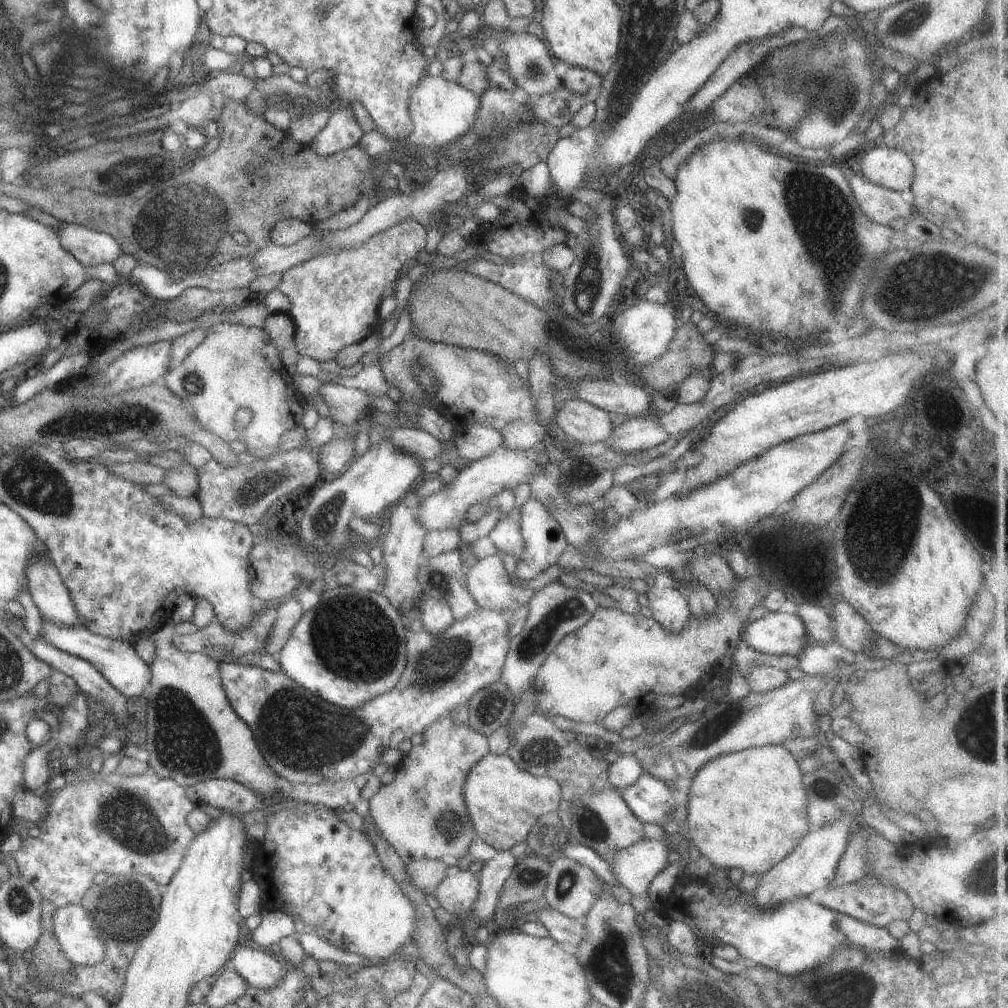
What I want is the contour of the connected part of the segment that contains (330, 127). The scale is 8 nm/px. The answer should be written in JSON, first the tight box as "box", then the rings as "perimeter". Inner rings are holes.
{"box":[308,104,361,157],"perimeter":[[[341,104],[332,110],[324,127],[319,130],[315,138],[309,141],[308,147],[321,157],[329,156],[357,145],[361,133],[351,107]]]}

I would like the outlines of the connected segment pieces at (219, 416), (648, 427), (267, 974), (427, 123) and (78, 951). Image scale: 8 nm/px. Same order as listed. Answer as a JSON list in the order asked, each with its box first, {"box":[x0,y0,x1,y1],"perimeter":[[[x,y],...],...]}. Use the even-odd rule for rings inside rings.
[{"box":[162,323,305,460],"perimeter":[[[239,323],[214,324],[206,330],[204,339],[177,366],[167,369],[162,377],[165,387],[192,408],[192,419],[198,425],[225,442],[241,440],[247,447],[246,453],[255,460],[267,458],[277,451],[279,436],[300,424],[305,407],[305,398],[291,384],[290,375],[280,361],[279,351],[263,327],[248,327]],[[239,408],[247,408],[251,412],[251,420],[241,432],[233,426],[233,416]]]},{"box":[603,415,668,453],"perimeter":[[[637,415],[624,420],[607,435],[603,441],[607,449],[618,453],[645,450],[665,441],[668,438],[658,423],[658,418],[651,415]]]},{"box":[222,941,289,989],"perimeter":[[[240,941],[223,963],[222,970],[235,971],[247,986],[256,989],[270,989],[289,971],[269,953]]]},{"box":[405,73,478,149],"perimeter":[[[424,73],[409,89],[406,105],[412,127],[405,142],[441,149],[471,126],[478,105],[478,94],[463,88],[455,81]]]},{"box":[52,903,104,967],"perimeter":[[[79,903],[55,908],[52,914],[52,932],[62,955],[73,967],[94,965],[104,956],[101,936],[87,909]]]}]

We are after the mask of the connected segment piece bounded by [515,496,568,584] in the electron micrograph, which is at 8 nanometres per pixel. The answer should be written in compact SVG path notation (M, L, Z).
M529 497L519 507L519 530L522 538L524 553L515 568L515 576L519 582L527 583L528 580L543 572L548 566L555 564L557 556L568 545L565 542L563 531L560 529L557 519L548 511L548 508L536 498Z

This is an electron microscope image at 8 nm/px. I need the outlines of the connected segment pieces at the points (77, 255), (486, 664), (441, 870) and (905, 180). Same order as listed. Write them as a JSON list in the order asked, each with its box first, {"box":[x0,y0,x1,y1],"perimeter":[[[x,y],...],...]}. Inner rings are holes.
[{"box":[52,223,121,266],"perimeter":[[[61,223],[52,229],[61,248],[81,264],[91,266],[111,263],[121,254],[115,239],[84,226]]]},{"box":[219,608,509,784],"perimeter":[[[476,608],[465,618],[453,620],[441,634],[429,634],[423,629],[412,632],[407,640],[404,639],[406,661],[397,684],[354,709],[328,703],[304,691],[283,673],[267,672],[261,667],[219,662],[219,678],[229,706],[237,718],[250,728],[263,760],[279,778],[305,784],[350,779],[370,773],[379,764],[383,751],[397,747],[401,740],[419,734],[428,724],[448,716],[453,708],[466,704],[474,692],[500,677],[509,640],[506,637],[508,616],[503,611]]]},{"box":[404,859,450,896],"perimeter":[[[419,859],[408,862],[404,871],[413,886],[426,896],[432,894],[439,882],[448,874],[450,867],[438,859]]]},{"box":[857,142,913,191],"perimeter":[[[878,142],[860,156],[857,171],[865,180],[894,191],[910,188],[913,176],[907,154]]]}]

